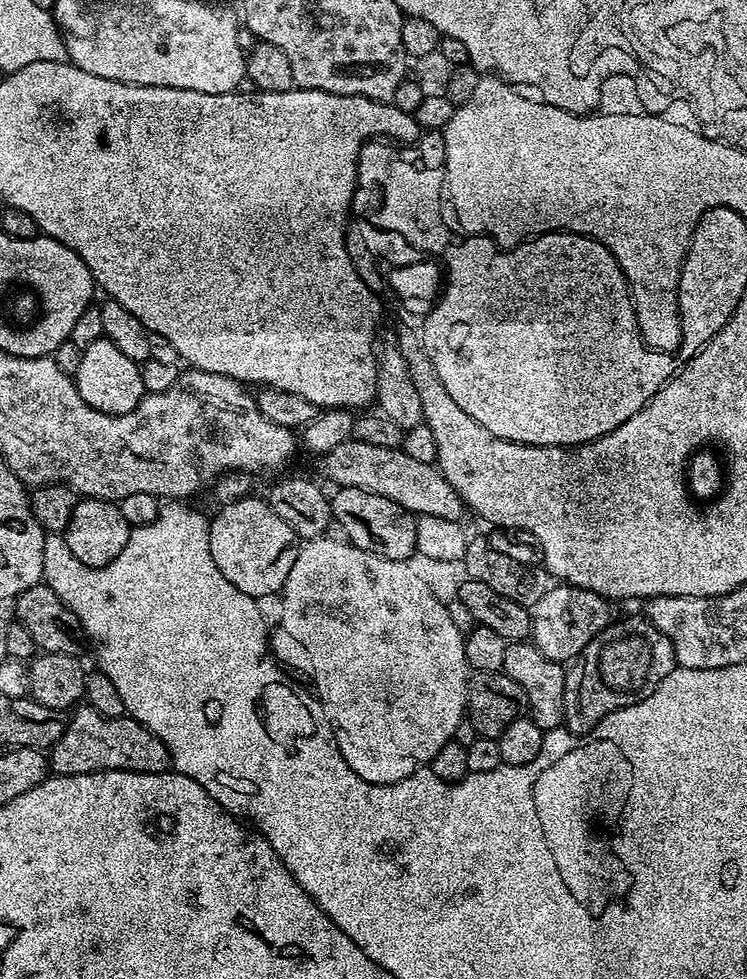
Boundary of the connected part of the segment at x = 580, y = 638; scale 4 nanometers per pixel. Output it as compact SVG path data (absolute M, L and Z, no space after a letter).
M557 583L543 598L538 598L538 602L530 610L532 614L531 643L535 644L538 650L542 650L542 654L546 654L546 658L561 662L569 662L568 660L572 659L575 661L583 653L584 647L603 628L608 627L610 623L608 608L610 608L609 601L605 600L603 596L594 594L585 588L576 588L572 584Z

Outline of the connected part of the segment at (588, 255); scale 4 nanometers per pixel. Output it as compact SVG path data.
M544 232L541 236L533 236L511 250L503 250L498 244L480 250L480 235L469 235L454 242L454 256L450 260L450 271L442 284L442 291L436 305L423 317L424 329L418 335L430 362L434 362L434 371L442 378L442 386L446 386L446 394L458 402L478 426L490 430L494 438L509 440L515 444L529 444L543 448L571 448L577 444L589 444L614 431L626 418L638 414L648 399L674 375L674 368L666 364L665 355L655 352L644 342L637 328L636 308L632 305L632 292L628 288L628 280L622 274L618 262L602 246L600 240L592 240L588 236L579 236L577 232Z

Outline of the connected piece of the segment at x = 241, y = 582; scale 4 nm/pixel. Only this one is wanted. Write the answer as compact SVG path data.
M256 494L227 501L221 508L224 509L211 517L208 526L210 558L214 558L214 566L218 566L226 582L238 586L242 594L257 598L275 597L284 587L290 566L294 566L298 547L294 530L270 510L267 499L260 497L259 500Z

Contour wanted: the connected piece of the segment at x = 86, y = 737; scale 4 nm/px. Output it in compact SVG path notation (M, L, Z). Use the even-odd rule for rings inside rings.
M87 706L77 707L67 717L62 738L58 738L58 742L50 749L50 768L58 776L105 770L158 774L169 771L171 763L164 743L144 724L127 715L105 720L102 714L98 714L98 710Z

